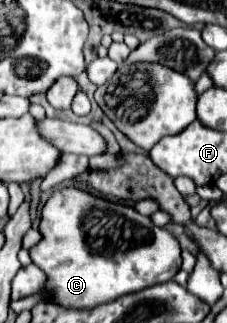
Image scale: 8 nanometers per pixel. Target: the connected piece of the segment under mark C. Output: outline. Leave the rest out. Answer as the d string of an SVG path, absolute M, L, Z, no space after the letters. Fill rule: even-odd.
M64 187L56 189L52 197L44 203L44 211L40 217L38 227L42 239L30 249L30 259L34 265L38 265L46 273L44 293L46 299L64 305L64 307L96 307L108 301L114 301L116 297L122 297L126 293L133 293L164 283L174 278L176 271L180 269L180 245L176 237L170 235L166 229L156 227L150 217L140 215L134 207L128 207L124 203L114 203L102 197L96 197L88 191L76 189L76 187ZM90 209L98 209L112 215L112 237L104 237L104 241L94 241L94 247L90 245L82 223Z

